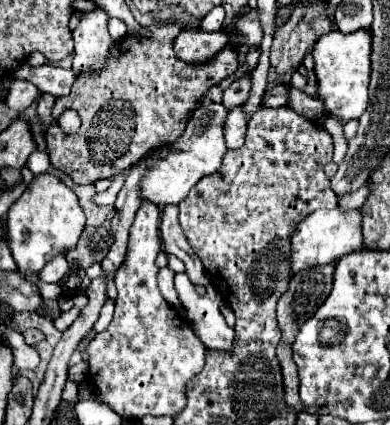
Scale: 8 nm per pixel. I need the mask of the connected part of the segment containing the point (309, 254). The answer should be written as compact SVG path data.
M340 206L334 210L316 210L310 214L304 222L300 222L298 230L294 232L292 242L292 272L304 270L306 266L318 266L318 264L332 264L340 260L346 254L360 252L364 248L362 244L362 208L354 210L342 210Z

